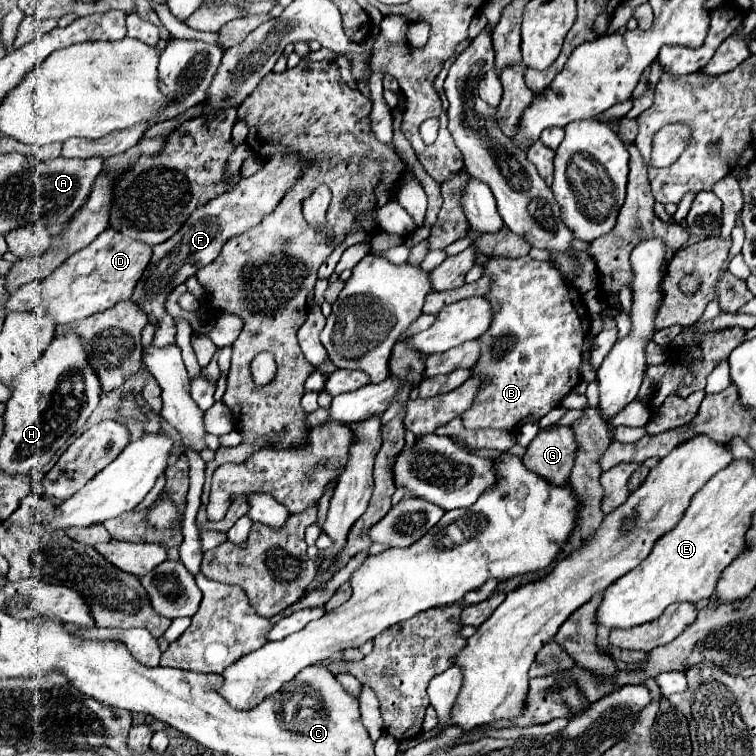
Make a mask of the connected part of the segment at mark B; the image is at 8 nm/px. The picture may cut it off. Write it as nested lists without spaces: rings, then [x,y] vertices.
[[[531,256],[521,258],[491,258],[483,266],[483,276],[491,278],[491,290],[485,294],[493,310],[493,322],[487,332],[479,336],[481,354],[473,376],[483,378],[479,394],[465,414],[461,414],[463,426],[469,430],[515,430],[517,426],[543,418],[551,408],[559,406],[561,400],[575,390],[579,384],[581,346],[589,332],[591,318],[583,306],[579,292],[569,286],[557,268],[549,262],[537,262]]]

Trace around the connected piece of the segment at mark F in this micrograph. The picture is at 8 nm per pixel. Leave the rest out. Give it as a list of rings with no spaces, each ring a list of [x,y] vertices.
[[[277,154],[273,160],[265,162],[265,166],[257,174],[249,178],[241,178],[235,190],[227,190],[227,194],[219,194],[219,198],[213,198],[211,202],[195,210],[195,214],[191,214],[191,218],[181,226],[175,238],[169,238],[167,242],[153,246],[151,262],[147,264],[141,280],[137,282],[137,288],[131,300],[145,314],[151,314],[157,320],[159,326],[153,338],[155,346],[175,344],[175,324],[173,324],[173,318],[165,312],[165,300],[169,292],[175,286],[183,284],[189,276],[193,276],[201,266],[207,266],[209,262],[213,262],[219,256],[221,246],[229,238],[249,230],[251,226],[259,224],[267,214],[271,214],[271,210],[275,210],[283,194],[295,184],[297,178],[301,178],[301,174],[303,174],[303,162],[299,158],[293,158],[289,154]]]

